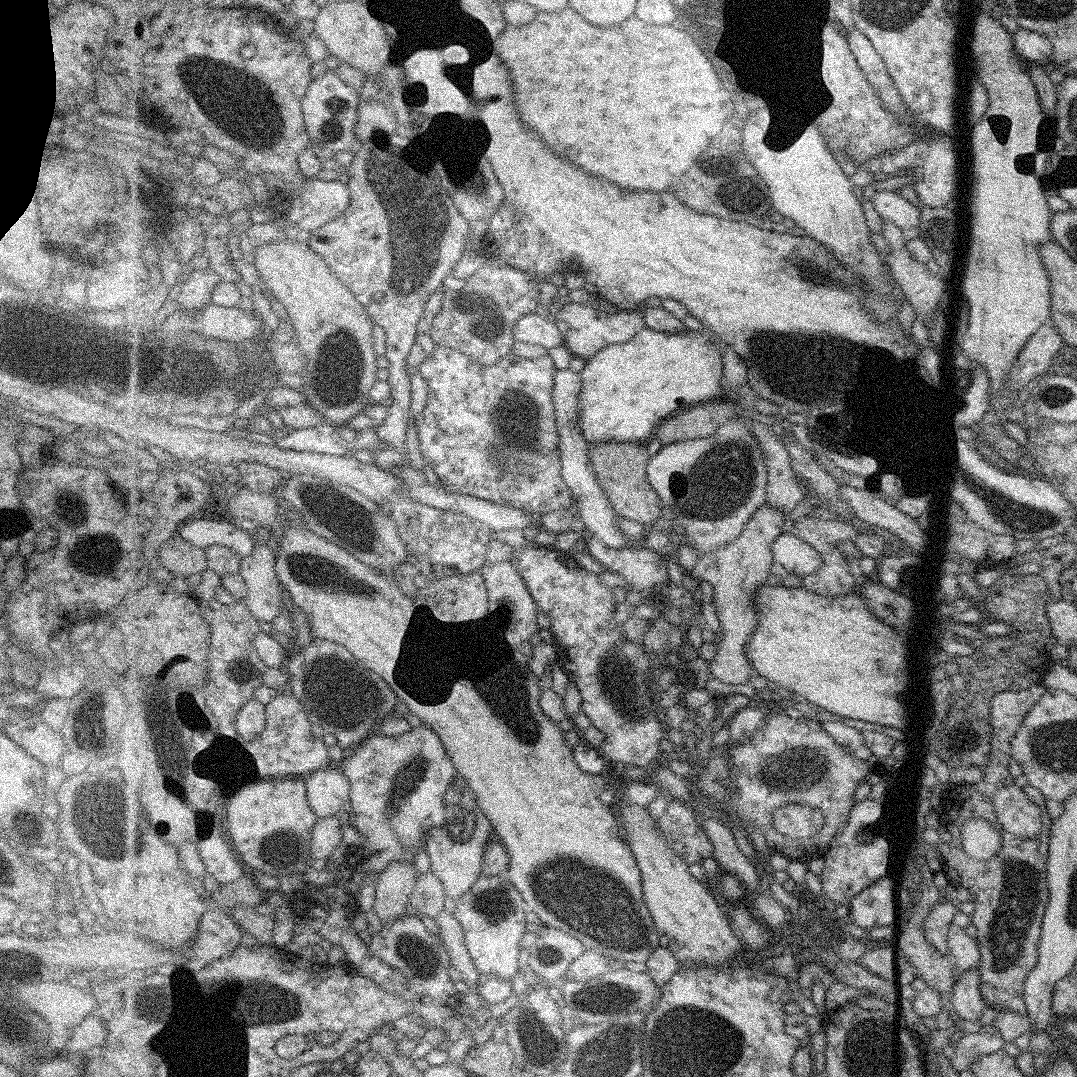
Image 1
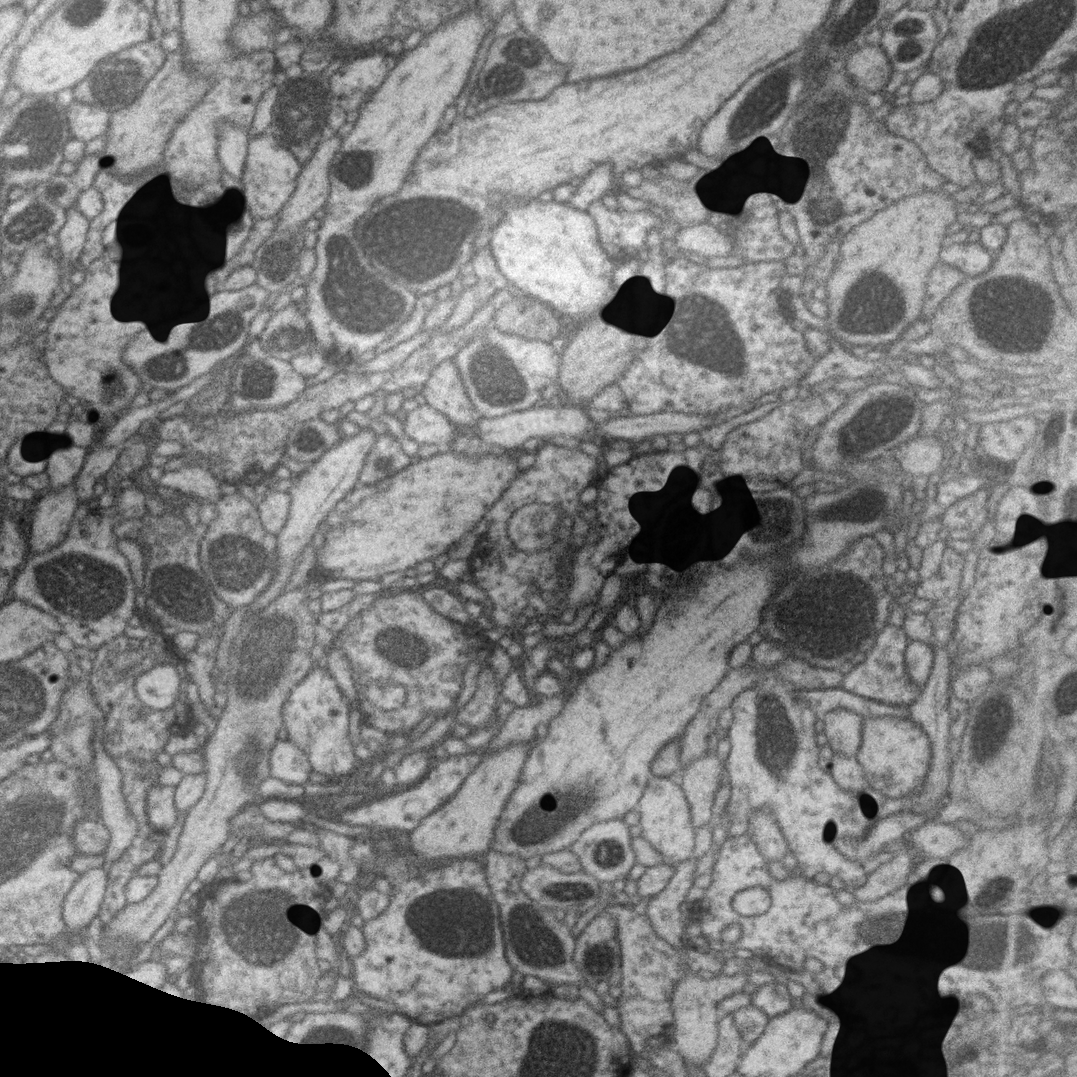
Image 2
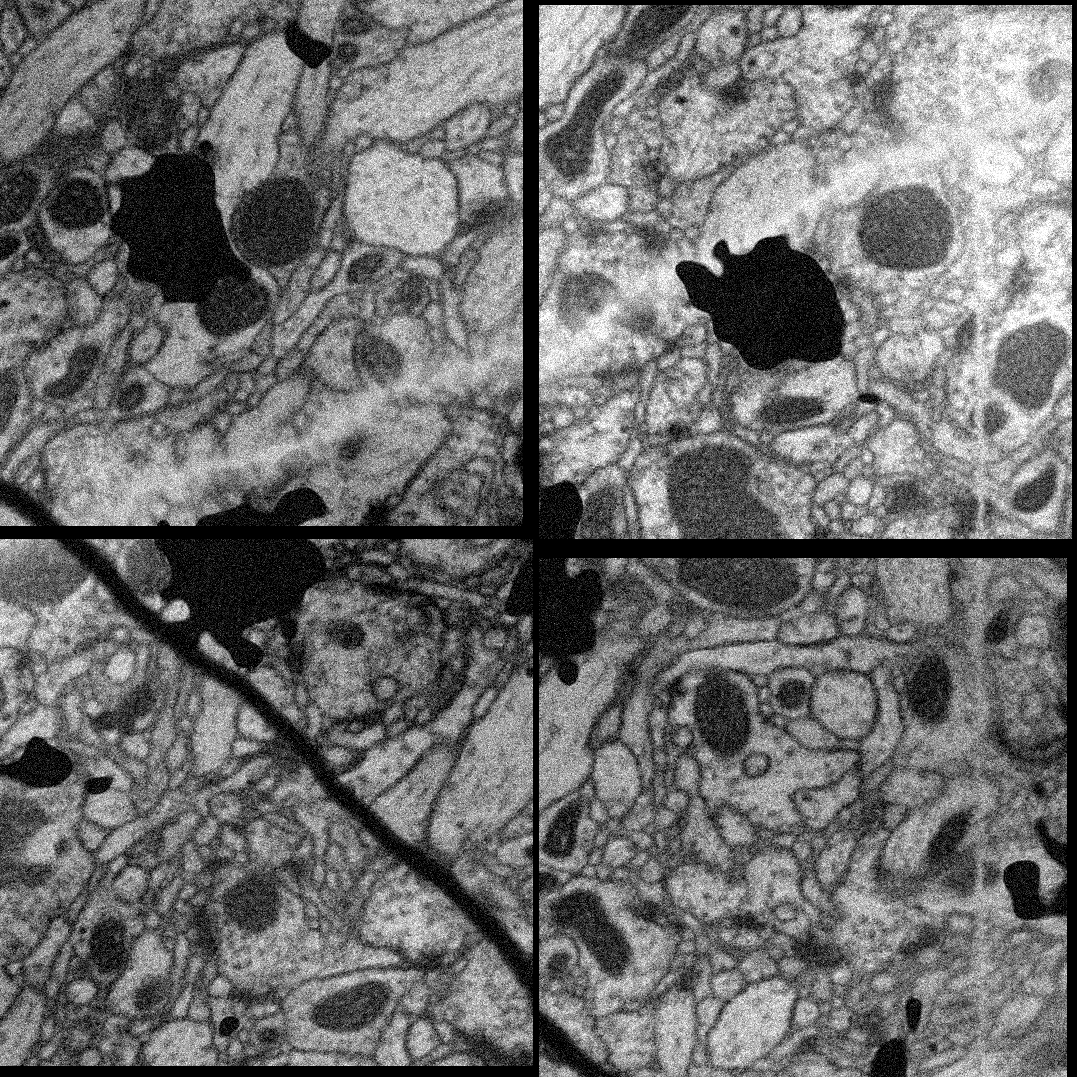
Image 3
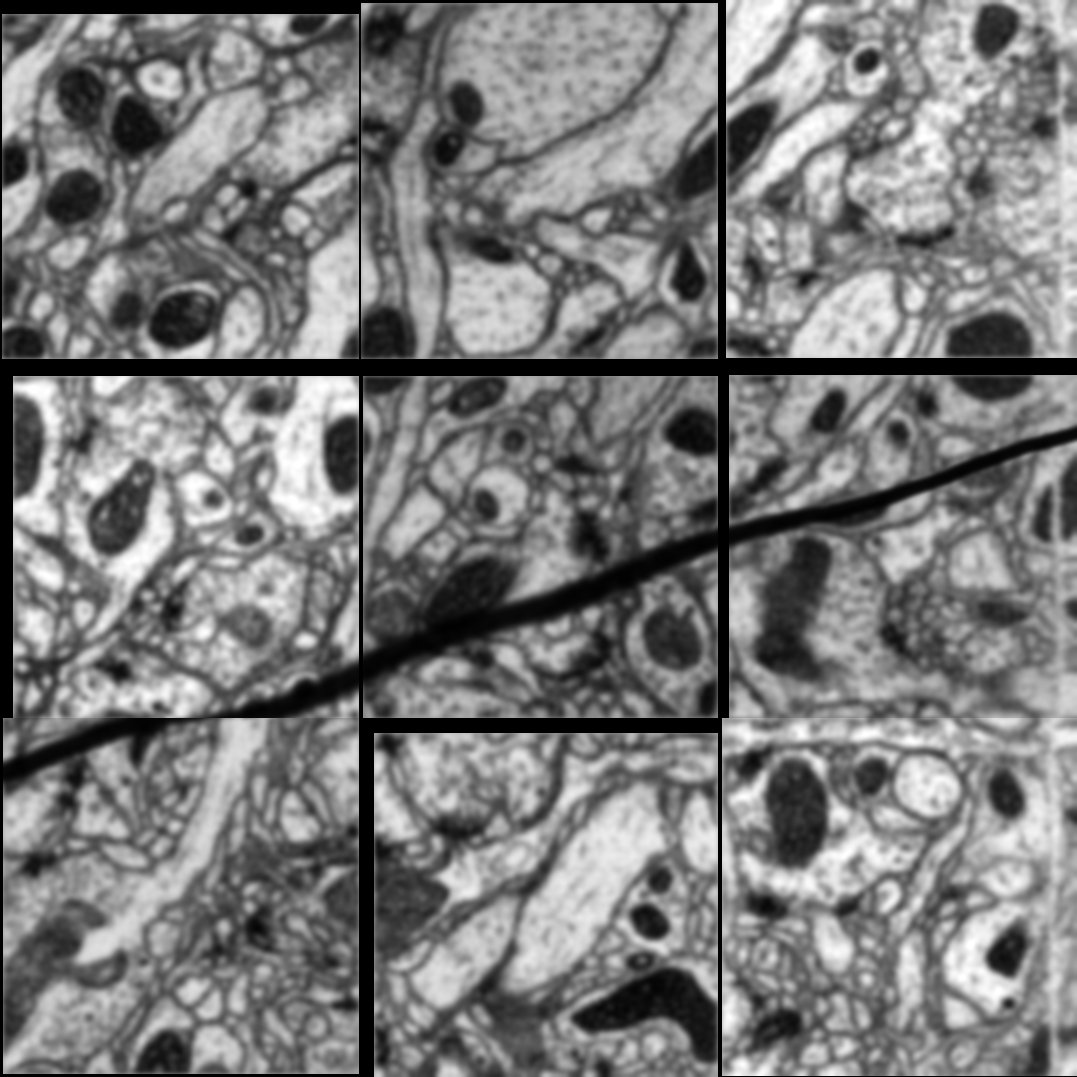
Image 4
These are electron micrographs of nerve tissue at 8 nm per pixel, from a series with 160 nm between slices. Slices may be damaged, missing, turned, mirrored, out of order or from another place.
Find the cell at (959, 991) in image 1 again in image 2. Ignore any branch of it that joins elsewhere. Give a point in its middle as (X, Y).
(163, 813)

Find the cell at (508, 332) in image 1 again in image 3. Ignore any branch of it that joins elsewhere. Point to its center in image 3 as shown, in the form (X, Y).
(631, 167)

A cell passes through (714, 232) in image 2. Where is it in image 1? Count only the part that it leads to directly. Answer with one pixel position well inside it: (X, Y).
(532, 329)

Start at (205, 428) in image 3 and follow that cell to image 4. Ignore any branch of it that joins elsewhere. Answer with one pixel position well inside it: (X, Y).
(319, 613)

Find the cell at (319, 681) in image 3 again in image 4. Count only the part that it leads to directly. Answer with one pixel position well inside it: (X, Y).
(442, 742)

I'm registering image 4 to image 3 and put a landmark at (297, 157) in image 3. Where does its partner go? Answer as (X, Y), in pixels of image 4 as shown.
(404, 268)

